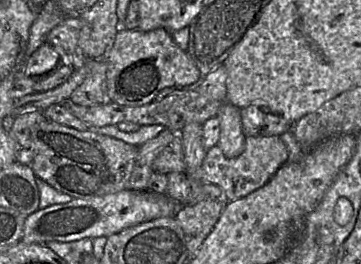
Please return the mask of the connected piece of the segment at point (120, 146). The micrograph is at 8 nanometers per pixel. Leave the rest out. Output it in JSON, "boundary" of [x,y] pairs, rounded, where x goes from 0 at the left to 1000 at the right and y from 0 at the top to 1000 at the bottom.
{"boundary":[[[125,447],[86,504],[89,636],[97,667],[155,723],[208,754],[249,754],[355,712],[385,557],[260,504],[216,496]]]}

